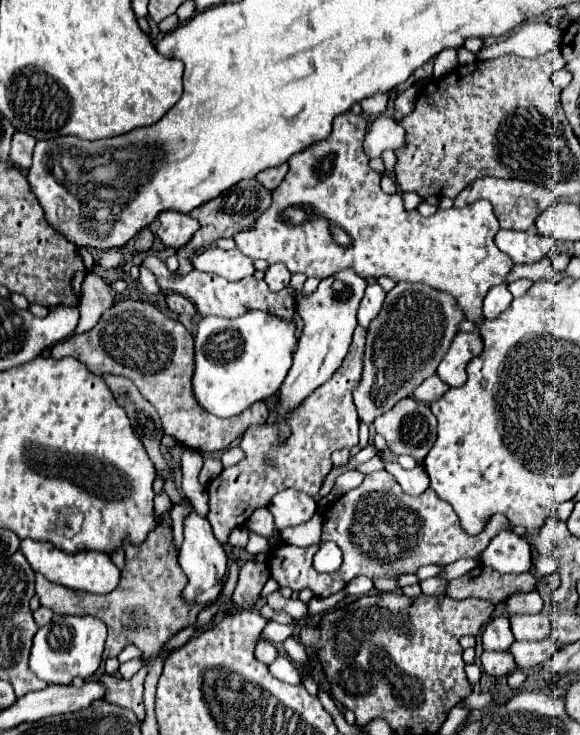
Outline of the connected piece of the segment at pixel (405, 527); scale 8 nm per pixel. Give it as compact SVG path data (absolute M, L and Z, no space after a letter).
M386 470L368 474L364 482L354 488L354 492L348 492L340 496L336 504L330 504L324 510L322 518L322 542L336 542L340 546L344 558L342 566L336 572L320 574L312 566L312 558L320 546L298 548L280 542L276 550L270 550L268 558L270 574L274 568L272 578L278 582L278 586L288 586L294 592L310 588L316 596L326 598L342 590L356 576L396 578L402 574L414 574L420 566L428 564L446 566L460 558L472 558L480 562L482 552L490 544L490 540L498 532L510 528L508 518L496 514L488 520L480 536L464 536L454 508L448 502L440 500L436 492L432 492L432 488L412 498L402 492L400 484Z

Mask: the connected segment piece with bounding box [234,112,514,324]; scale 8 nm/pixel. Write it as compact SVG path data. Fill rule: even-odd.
M344 112L334 118L334 128L326 140L320 140L306 150L292 154L288 158L288 174L280 182L278 188L272 190L272 204L262 216L256 220L252 230L234 234L236 248L252 258L252 260L266 260L268 264L284 262L286 268L296 274L306 274L308 278L324 280L334 272L344 268L354 268L358 276L380 278L388 276L396 282L424 282L432 288L444 290L458 300L458 306L464 310L466 318L472 322L482 322L482 300L486 292L502 284L514 262L498 250L494 244L494 236L498 232L498 220L492 212L492 204L486 200L478 200L466 208L450 208L438 210L434 216L424 218L418 212L404 212L400 204L400 194L384 194L380 190L382 174L374 172L368 166L368 156L362 150L362 140L366 134L366 120L352 112ZM286 208L302 208L306 212L306 220L294 226L290 220L282 220L280 212ZM330 228L342 228L350 236L348 246L338 246L332 238Z

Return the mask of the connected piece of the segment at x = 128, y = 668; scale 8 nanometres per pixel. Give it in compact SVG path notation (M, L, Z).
M130 660L130 662L126 662L126 664L120 664L118 676L124 678L124 680L130 680L140 668L142 668L142 660Z

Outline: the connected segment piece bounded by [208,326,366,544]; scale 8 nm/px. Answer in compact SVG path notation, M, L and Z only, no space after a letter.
M358 326L344 364L328 382L316 388L316 392L312 392L296 412L290 414L292 436L286 440L286 444L278 444L276 424L262 424L244 432L240 448L244 450L246 458L236 466L224 468L208 486L208 520L220 544L228 544L230 532L244 526L256 508L268 506L276 492L294 488L310 496L318 494L324 476L332 470L332 452L358 444L358 414L356 406L352 404L352 388L356 388L360 382L364 340L366 330Z

